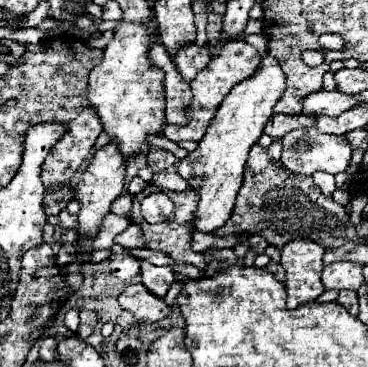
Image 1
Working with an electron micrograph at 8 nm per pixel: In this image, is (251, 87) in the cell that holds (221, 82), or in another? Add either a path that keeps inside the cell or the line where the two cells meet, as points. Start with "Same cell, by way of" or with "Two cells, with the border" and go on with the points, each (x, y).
Two cells, with the border (204, 134), (212, 118), (216, 115), (220, 104), (230, 93), (230, 90), (237, 83), (252, 76), (257, 70), (257, 67), (261, 64), (261, 55)

